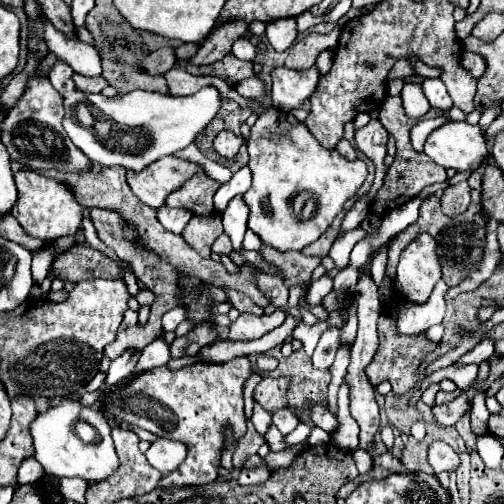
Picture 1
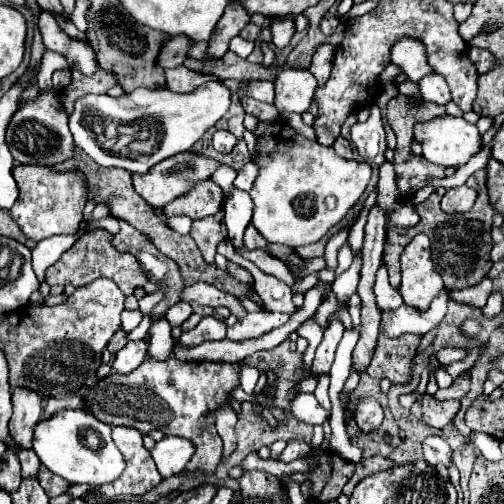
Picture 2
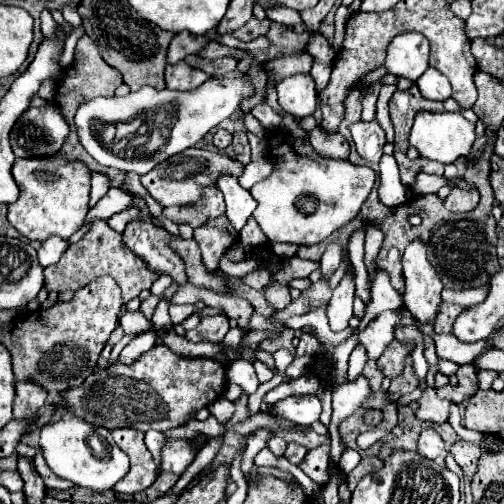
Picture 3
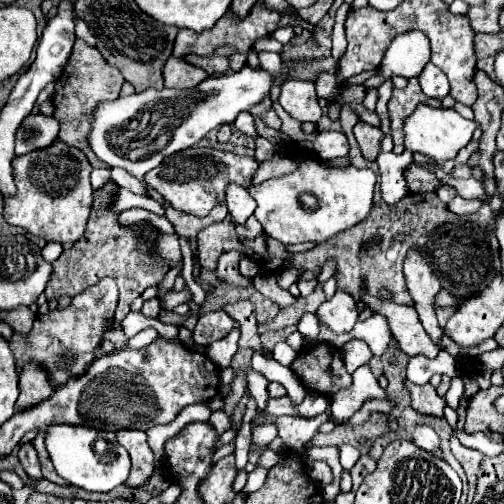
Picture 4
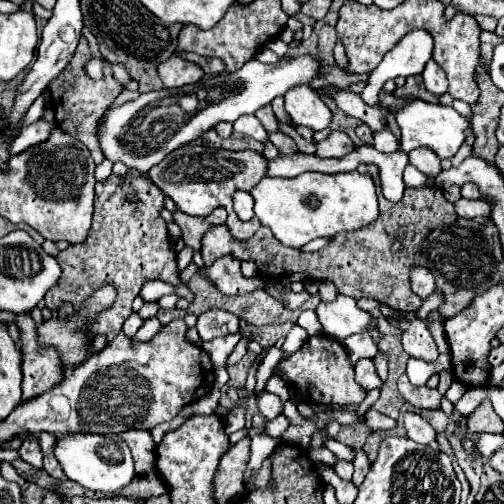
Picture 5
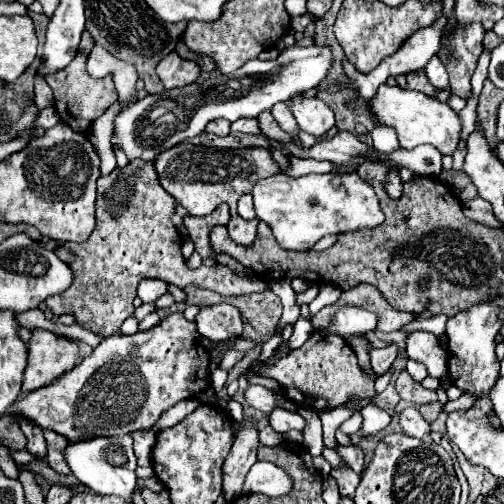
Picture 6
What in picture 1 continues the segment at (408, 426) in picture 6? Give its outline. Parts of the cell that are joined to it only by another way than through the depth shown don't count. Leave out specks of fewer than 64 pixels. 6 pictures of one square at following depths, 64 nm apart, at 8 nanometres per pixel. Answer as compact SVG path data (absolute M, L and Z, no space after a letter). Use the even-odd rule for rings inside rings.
M434 442L428 450L428 462L436 474L454 472L460 466L458 454L446 442Z

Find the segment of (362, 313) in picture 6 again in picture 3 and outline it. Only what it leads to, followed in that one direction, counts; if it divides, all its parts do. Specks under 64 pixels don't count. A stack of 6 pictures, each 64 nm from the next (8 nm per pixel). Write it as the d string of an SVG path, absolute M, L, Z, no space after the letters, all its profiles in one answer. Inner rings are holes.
M346 272L340 284L332 292L328 304L328 318L332 332L342 332L348 328L348 320L353 317L354 272Z

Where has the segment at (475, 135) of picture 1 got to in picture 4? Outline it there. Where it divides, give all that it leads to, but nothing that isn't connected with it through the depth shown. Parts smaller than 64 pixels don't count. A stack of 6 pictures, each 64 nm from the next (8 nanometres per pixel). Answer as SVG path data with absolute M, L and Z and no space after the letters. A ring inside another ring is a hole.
M420 104L412 116L406 118L404 122L404 134L406 134L406 150L420 152L436 162L446 162L456 158L456 154L472 140L472 132L476 130L474 120L462 118L456 110L446 110L446 108L430 108Z

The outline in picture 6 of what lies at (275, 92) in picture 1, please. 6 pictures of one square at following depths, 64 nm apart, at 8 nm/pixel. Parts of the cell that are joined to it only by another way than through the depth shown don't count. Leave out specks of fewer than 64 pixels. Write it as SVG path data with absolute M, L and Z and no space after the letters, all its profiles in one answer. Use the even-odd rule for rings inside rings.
M300 94L288 102L298 126L314 134L316 138L320 138L334 126L334 112L322 100L306 98L304 94Z

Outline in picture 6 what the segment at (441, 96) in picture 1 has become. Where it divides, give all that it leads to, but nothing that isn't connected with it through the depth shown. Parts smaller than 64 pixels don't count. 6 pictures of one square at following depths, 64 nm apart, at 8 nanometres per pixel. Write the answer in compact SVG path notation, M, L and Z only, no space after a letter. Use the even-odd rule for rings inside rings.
M432 56L432 58L430 58L430 62L426 64L424 72L426 72L426 76L428 76L430 84L432 84L436 90L448 88L448 72L446 72L444 64L442 64L436 56Z

